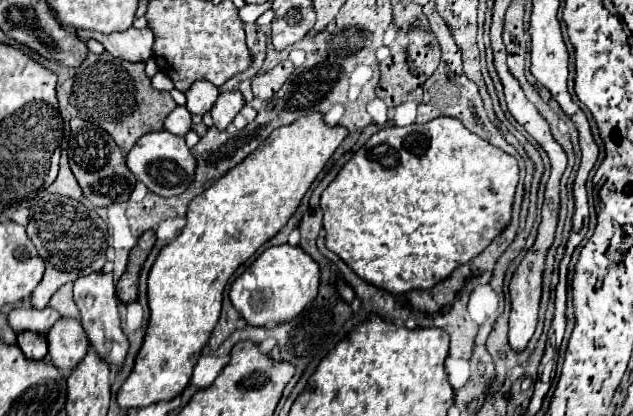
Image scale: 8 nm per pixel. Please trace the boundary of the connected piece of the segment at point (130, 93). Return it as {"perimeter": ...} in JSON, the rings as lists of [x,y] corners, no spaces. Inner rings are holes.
{"perimeter":[[[108,52],[88,54],[88,58],[80,64],[70,92],[70,104],[74,106],[78,118],[104,128],[124,152],[130,152],[144,134],[160,132],[166,116],[176,108],[168,92],[158,92],[150,86],[150,78],[144,74],[142,62],[132,64],[118,60]]]}

